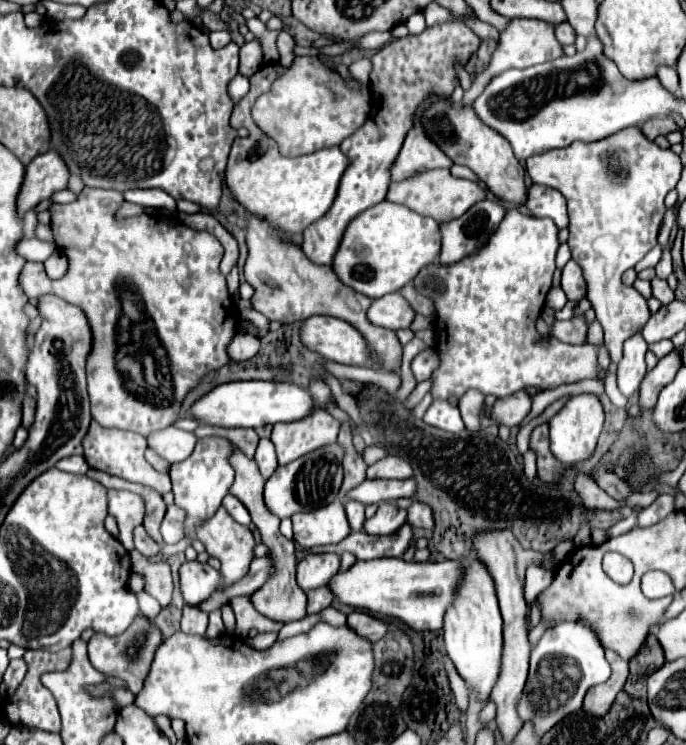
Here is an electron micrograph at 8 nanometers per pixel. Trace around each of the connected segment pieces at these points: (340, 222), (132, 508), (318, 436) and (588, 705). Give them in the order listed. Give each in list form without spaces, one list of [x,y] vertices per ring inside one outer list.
[[[441,24],[433,28],[425,28],[419,36],[407,36],[405,40],[395,38],[385,48],[381,48],[373,60],[371,72],[371,94],[373,94],[373,110],[369,120],[349,138],[341,142],[343,154],[351,158],[351,166],[345,170],[339,186],[339,194],[335,198],[335,206],[331,206],[329,214],[313,222],[303,232],[303,252],[315,264],[333,264],[335,252],[341,244],[341,238],[353,218],[357,218],[367,208],[379,204],[387,196],[389,188],[389,166],[397,158],[403,138],[411,128],[411,116],[421,100],[429,94],[439,98],[449,98],[457,74],[453,70],[453,60],[459,58],[461,64],[469,60],[469,56],[477,50],[481,38],[473,34],[465,24]]]
[[[109,490],[109,514],[119,524],[119,540],[127,550],[133,550],[133,528],[143,522],[143,500],[141,496],[125,490]]]
[[[315,408],[315,412],[299,422],[275,424],[271,432],[271,442],[277,450],[279,466],[309,454],[311,450],[319,450],[331,442],[337,442],[339,420],[335,420],[329,412]]]
[[[609,652],[607,660],[609,660],[609,664],[611,664],[611,668],[613,668],[611,678],[609,678],[607,682],[599,684],[599,686],[593,686],[593,688],[587,692],[585,702],[583,702],[583,708],[585,708],[587,712],[595,714],[595,716],[605,714],[605,712],[611,708],[615,696],[623,690],[623,684],[625,684],[627,674],[629,674],[629,664],[623,662],[623,660],[619,660],[617,654]]]

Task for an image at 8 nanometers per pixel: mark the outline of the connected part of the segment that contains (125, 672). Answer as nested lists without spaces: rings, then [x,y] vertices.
[[[137,616],[137,620],[129,626],[129,630],[123,632],[123,636],[115,636],[109,638],[105,634],[93,634],[93,638],[87,644],[87,652],[89,652],[89,660],[91,664],[111,676],[121,676],[127,686],[131,688],[133,694],[137,694],[143,686],[145,676],[149,674],[155,650],[161,642],[161,632],[155,628],[155,624],[151,624],[149,620],[145,620],[143,616]]]

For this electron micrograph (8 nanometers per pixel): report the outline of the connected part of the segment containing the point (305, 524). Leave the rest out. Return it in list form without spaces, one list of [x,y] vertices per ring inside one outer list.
[[[335,500],[319,510],[295,514],[293,518],[295,542],[303,548],[313,548],[321,544],[339,544],[351,534],[343,502]]]

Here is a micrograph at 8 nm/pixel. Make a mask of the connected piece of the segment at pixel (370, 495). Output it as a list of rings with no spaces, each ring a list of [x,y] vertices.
[[[415,478],[409,480],[365,480],[357,488],[347,492],[347,498],[357,500],[361,504],[377,504],[389,502],[395,498],[413,498],[417,494]]]

